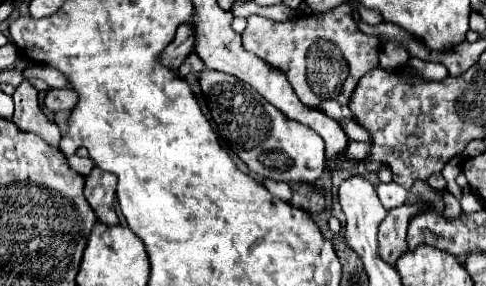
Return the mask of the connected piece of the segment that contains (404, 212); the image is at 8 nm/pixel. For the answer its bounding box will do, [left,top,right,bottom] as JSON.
[379,195,427,265]

